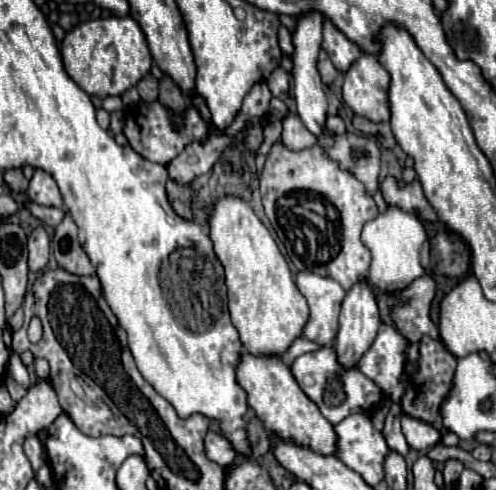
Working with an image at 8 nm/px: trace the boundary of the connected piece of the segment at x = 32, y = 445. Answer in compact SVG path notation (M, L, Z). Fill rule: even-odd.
M26 437L24 441L24 453L28 457L28 461L32 463L32 469L40 469L40 465L44 463L44 455L42 455L42 445L38 441L38 437Z

